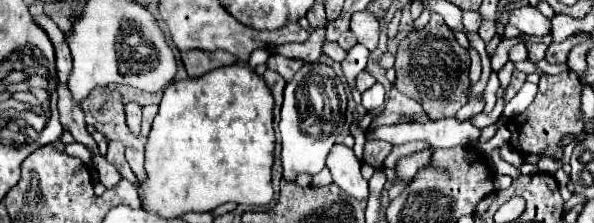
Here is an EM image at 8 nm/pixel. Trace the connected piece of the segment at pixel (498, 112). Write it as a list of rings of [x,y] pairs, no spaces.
[[[499,88],[497,92],[496,106],[491,113],[486,114],[484,112],[481,112],[477,114],[476,116],[472,117],[471,123],[475,127],[482,130],[483,128],[490,126],[497,122],[499,117],[503,114],[503,110],[505,106],[505,102],[503,99],[504,93],[505,93],[505,90],[503,90],[502,88]]]

